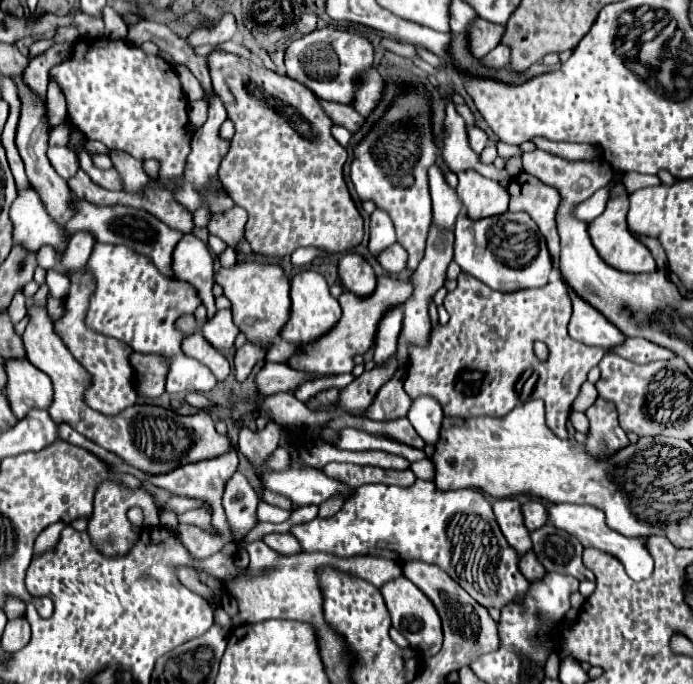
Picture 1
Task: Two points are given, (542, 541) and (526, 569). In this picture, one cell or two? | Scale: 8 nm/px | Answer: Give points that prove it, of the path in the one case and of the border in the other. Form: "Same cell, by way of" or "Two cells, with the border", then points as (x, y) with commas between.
Two cells, with the border (532, 549), (533, 552), (536, 554), (537, 560), (541, 562), (541, 564), (545, 567), (545, 570), (547, 570), (548, 573)

